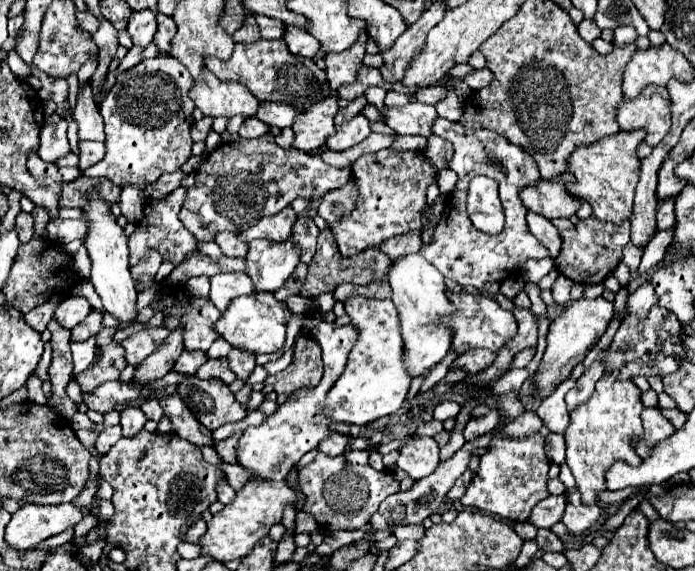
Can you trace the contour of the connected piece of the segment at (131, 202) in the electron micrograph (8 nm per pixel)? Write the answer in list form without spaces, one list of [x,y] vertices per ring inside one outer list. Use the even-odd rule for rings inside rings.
[[[129,185],[123,189],[121,193],[121,201],[119,201],[121,209],[123,209],[123,215],[127,217],[129,223],[139,223],[141,217],[143,217],[143,205],[145,205],[145,193],[135,187],[135,185]]]

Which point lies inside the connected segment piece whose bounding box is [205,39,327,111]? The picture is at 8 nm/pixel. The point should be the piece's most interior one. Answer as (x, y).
(267, 69)

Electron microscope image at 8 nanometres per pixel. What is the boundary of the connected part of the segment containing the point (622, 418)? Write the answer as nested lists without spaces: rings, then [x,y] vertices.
[[[615,371],[605,373],[597,385],[589,401],[575,407],[571,415],[571,423],[565,429],[567,441],[567,465],[575,477],[577,489],[581,491],[581,499],[585,503],[597,503],[597,491],[605,491],[605,469],[613,465],[613,461],[641,463],[637,453],[633,453],[631,437],[641,433],[641,391],[631,379],[621,379]]]

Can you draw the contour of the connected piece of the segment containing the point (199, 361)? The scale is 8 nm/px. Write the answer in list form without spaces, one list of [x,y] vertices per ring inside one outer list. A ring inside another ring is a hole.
[[[183,351],[181,357],[175,361],[173,371],[195,375],[197,369],[199,369],[205,361],[207,361],[207,355],[205,355],[203,351]]]

